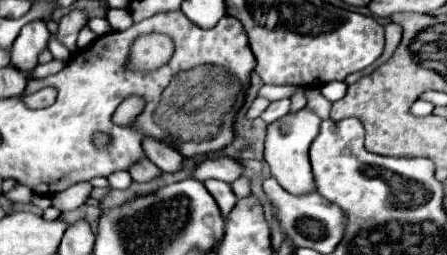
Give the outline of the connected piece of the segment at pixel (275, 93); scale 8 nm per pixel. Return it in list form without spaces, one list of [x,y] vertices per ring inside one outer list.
[[[262,85],[262,89],[258,91],[258,97],[266,97],[268,101],[276,101],[276,99],[290,97],[292,93],[294,93],[294,87],[274,87],[274,85]]]

